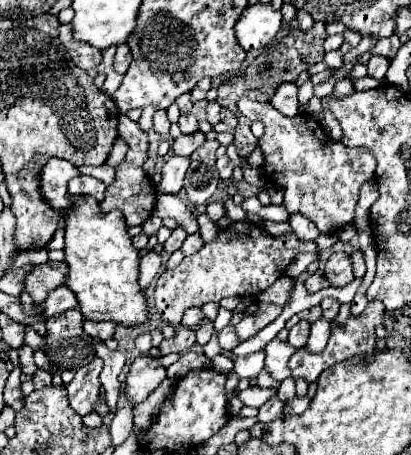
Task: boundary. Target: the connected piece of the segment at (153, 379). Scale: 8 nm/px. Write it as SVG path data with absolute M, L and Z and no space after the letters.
M139 356L133 360L131 370L127 374L125 394L131 404L139 404L147 400L147 396L165 380L165 368L159 364L159 358Z

